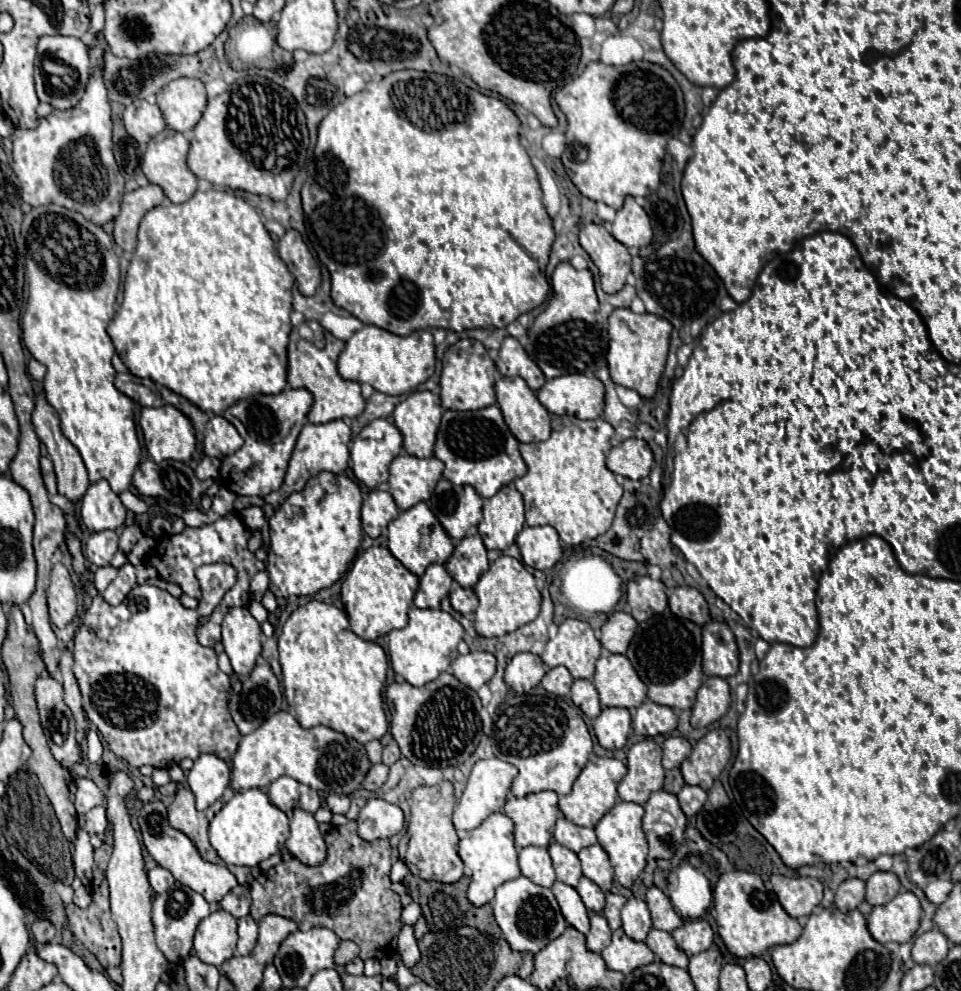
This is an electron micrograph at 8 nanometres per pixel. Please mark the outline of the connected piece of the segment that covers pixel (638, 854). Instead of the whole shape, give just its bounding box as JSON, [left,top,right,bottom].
[594,801,648,887]

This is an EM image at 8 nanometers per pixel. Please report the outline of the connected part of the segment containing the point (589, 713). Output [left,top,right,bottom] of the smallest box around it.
[570,679,602,717]

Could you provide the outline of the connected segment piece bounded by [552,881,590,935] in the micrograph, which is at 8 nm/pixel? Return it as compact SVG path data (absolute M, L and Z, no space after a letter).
M556 881L556 883L552 885L552 893L554 893L554 897L556 897L556 901L558 901L560 909L562 909L564 919L566 919L574 929L578 929L580 933L586 935L586 933L590 931L588 911L586 911L586 907L584 907L578 891L576 891L574 887L570 887L570 885L564 885L564 883Z

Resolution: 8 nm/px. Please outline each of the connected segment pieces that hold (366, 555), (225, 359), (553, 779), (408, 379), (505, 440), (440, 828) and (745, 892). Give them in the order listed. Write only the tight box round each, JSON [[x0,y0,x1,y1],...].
[[342,547,418,641],[108,191,294,415],[492,687,594,797],[338,325,434,395],[434,405,528,497],[400,781,464,883],[714,871,802,959]]

